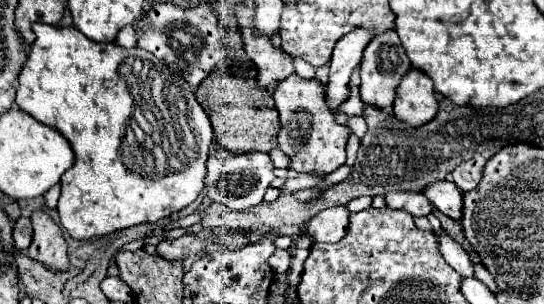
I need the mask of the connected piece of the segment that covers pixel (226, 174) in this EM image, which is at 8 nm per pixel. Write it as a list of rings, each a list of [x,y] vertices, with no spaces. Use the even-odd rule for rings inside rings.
[[[215,145],[209,159],[207,159],[207,175],[203,179],[207,197],[211,197],[215,203],[223,203],[231,211],[247,211],[263,201],[263,195],[269,187],[269,183],[275,179],[273,175],[273,161],[267,153],[261,151],[249,151],[249,153],[231,153],[225,147]]]

